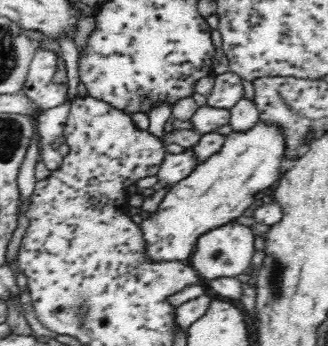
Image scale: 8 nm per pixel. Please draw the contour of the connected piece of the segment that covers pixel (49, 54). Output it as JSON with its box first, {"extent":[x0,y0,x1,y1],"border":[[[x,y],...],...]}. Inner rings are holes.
{"extent":[22,49,69,110],"border":[[[47,49],[36,50],[22,92],[30,97],[42,110],[62,104],[68,99],[69,84],[54,84],[59,55]]]}

